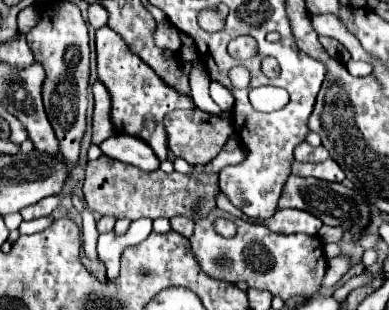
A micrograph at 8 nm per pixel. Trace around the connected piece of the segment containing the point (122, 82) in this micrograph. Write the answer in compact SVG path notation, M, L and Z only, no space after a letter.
M100 27L96 31L96 53L98 53L98 77L112 95L112 123L116 133L130 133L142 137L156 153L160 161L168 159L168 137L164 129L164 115L174 109L194 107L192 97L180 95L172 87L160 81L158 75L134 55L124 39L110 27Z

